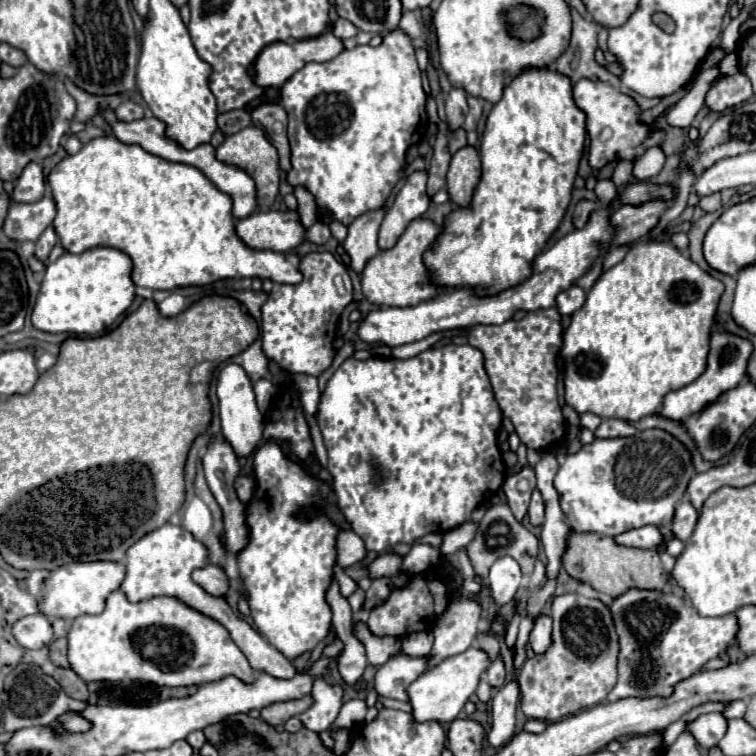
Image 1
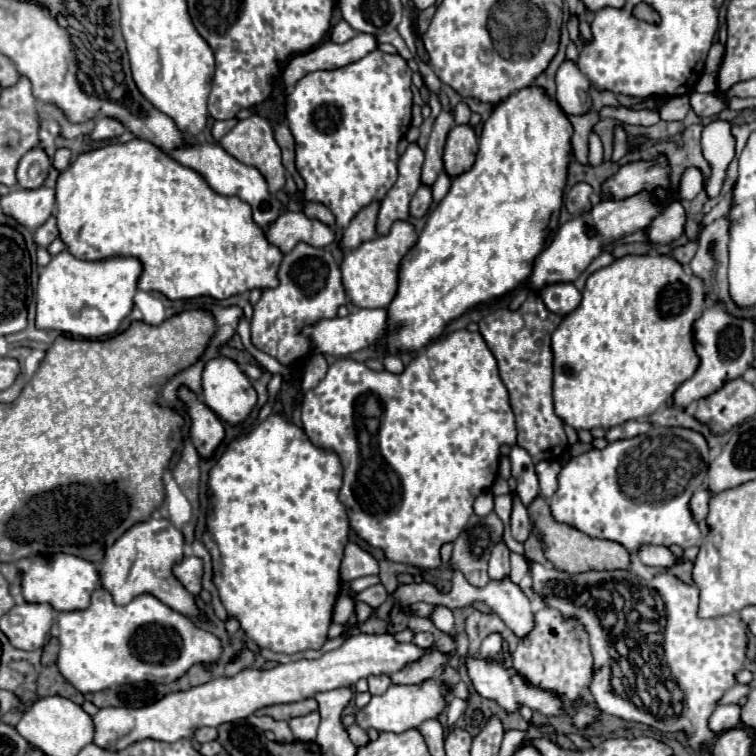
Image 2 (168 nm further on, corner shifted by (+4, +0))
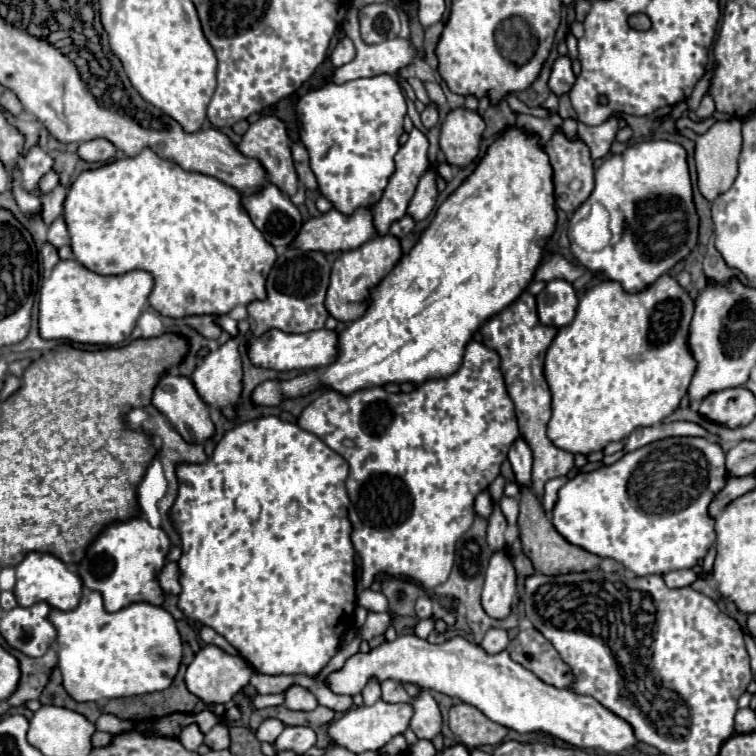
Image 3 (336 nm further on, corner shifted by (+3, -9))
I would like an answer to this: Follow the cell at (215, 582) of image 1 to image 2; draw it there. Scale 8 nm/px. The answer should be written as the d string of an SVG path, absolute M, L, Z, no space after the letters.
M185 555L179 565L175 565L175 577L191 591L193 595L199 595L201 583L203 583L203 561L195 555Z

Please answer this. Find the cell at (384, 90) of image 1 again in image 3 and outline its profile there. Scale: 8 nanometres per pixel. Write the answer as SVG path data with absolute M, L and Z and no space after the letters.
M388 74L346 84L330 82L320 90L312 90L302 96L296 104L296 114L300 118L300 140L310 152L310 166L316 174L320 192L344 214L352 214L360 206L374 206L382 196L388 178L394 174L394 154L400 148L398 140L404 132L402 122L406 116L406 100L400 84Z

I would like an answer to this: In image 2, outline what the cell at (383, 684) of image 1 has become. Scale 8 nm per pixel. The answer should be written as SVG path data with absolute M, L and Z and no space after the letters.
M371 675L369 677L369 693L371 695L381 695L389 687L389 675Z

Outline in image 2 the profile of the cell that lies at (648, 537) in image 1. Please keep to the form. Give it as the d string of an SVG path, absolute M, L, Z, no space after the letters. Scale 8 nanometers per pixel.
M639 547L637 555L645 565L653 567L669 567L675 563L675 555L667 547Z

